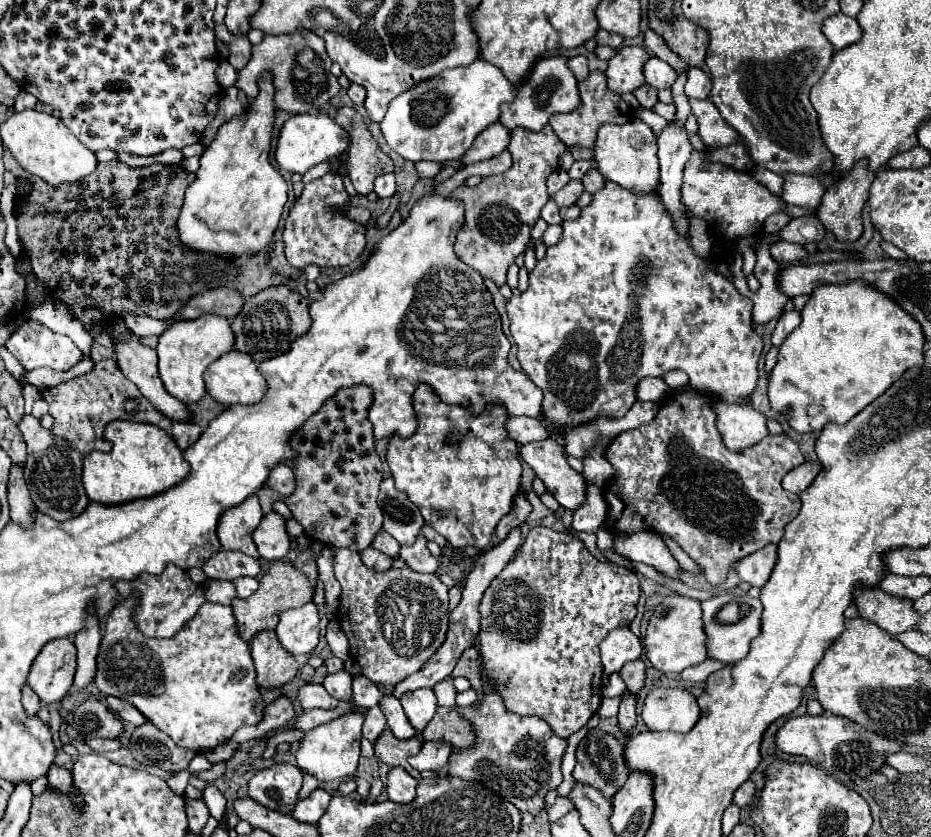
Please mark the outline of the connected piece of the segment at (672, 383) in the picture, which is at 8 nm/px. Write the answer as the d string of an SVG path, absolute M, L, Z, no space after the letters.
M674 370L674 372L666 372L664 382L666 382L672 390L676 390L676 388L682 388L682 386L688 384L688 376L686 376L686 372L682 372L682 370Z

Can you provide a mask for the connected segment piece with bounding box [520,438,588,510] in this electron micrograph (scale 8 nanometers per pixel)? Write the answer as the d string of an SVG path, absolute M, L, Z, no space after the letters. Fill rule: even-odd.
M554 440L532 442L520 448L520 456L544 482L546 490L558 500L560 506L576 510L586 502L586 480L572 470L564 460L564 448Z

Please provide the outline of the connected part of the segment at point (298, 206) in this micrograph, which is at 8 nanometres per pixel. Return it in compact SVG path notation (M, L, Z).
M338 174L322 176L304 186L302 196L296 200L294 210L286 218L284 226L284 248L290 266L304 270L310 264L320 268L340 268L352 264L366 246L366 228L340 214L330 212L326 206L348 206L350 196Z

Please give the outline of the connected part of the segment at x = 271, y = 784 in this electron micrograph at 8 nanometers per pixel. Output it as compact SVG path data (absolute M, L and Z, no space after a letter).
M276 764L272 768L260 770L252 776L248 784L248 794L258 804L280 810L284 806L292 806L302 788L302 772L294 764Z

